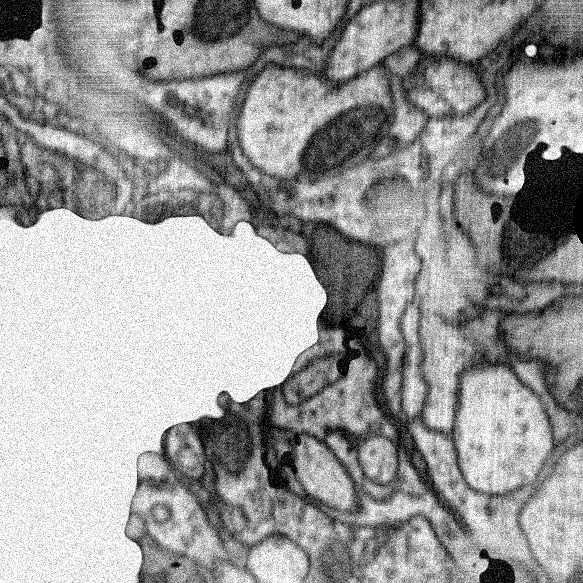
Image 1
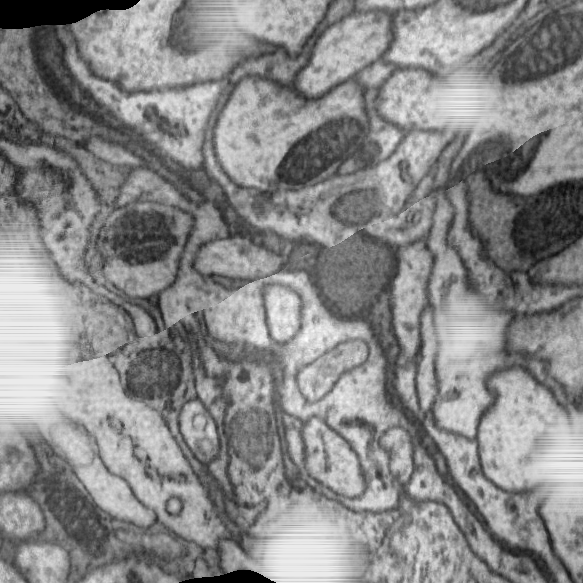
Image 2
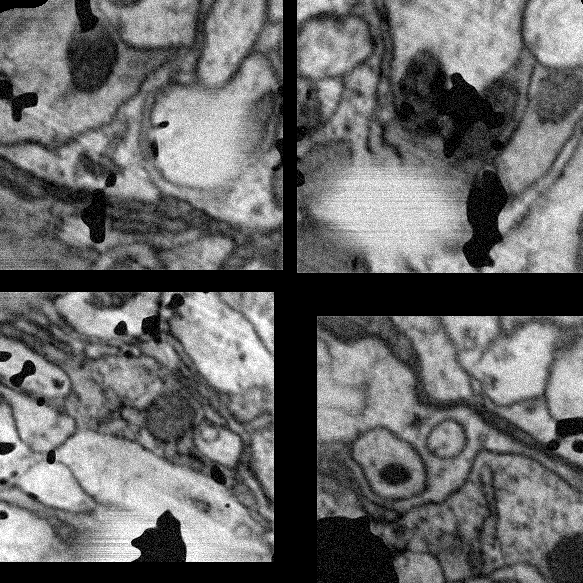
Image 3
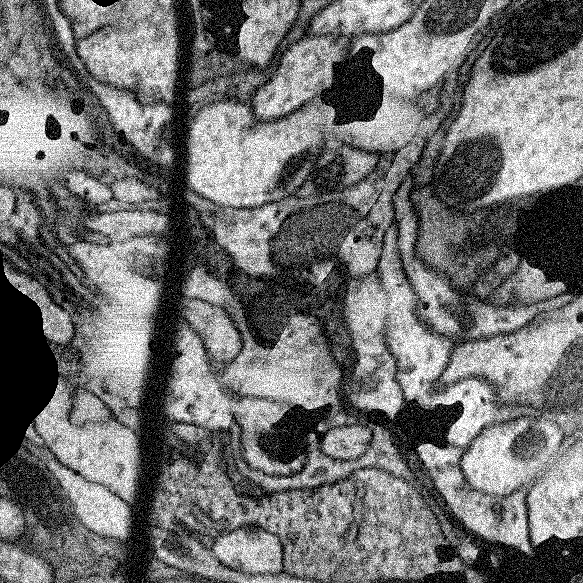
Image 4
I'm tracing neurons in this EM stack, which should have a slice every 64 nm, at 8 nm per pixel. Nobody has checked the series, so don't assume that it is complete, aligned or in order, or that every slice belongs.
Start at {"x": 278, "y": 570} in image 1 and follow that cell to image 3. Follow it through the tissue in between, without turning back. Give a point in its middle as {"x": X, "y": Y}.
{"x": 409, "y": 576}

